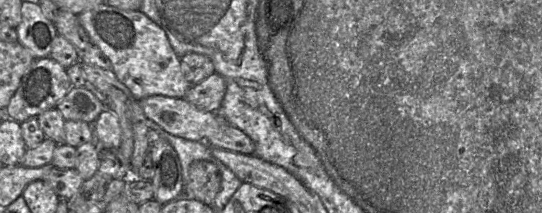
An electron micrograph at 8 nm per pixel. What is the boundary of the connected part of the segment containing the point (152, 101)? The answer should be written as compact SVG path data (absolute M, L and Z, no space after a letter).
M154 95L139 104L145 117L160 129L187 140L205 142L225 122L219 113L204 111L184 98Z

